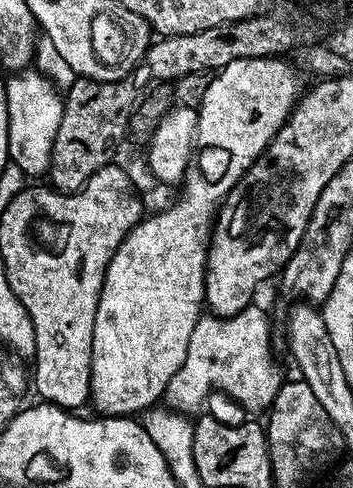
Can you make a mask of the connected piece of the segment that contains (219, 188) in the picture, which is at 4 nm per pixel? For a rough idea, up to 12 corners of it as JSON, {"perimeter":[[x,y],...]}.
{"perimeter":[[301,75],[209,81],[180,199],[104,273],[90,406],[163,399],[202,316],[224,197],[292,115]]}

